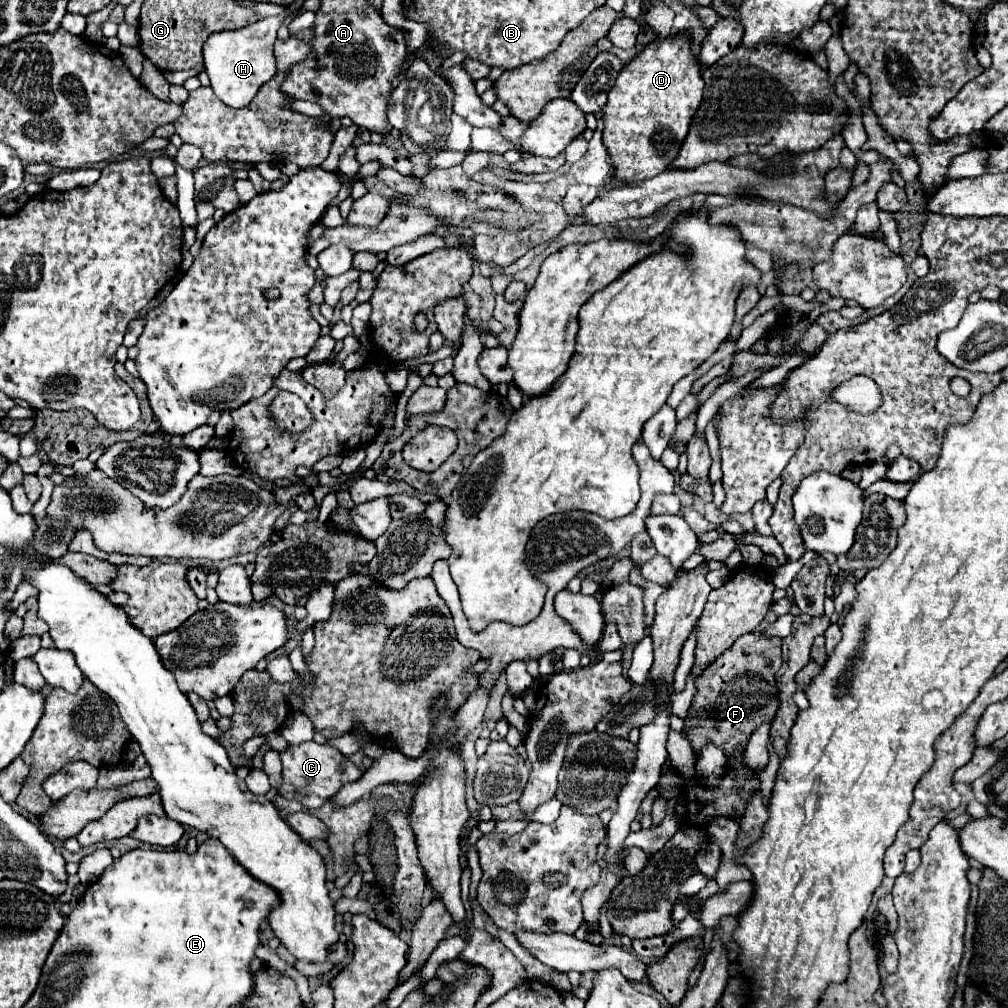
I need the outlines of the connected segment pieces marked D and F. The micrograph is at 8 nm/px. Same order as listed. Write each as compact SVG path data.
M679 34L673 38L651 42L641 54L637 54L629 64L619 72L613 90L609 92L609 100L603 114L603 144L611 156L615 178L625 182L627 186L637 186L637 182L653 178L661 174L665 168L673 164L681 150L681 142L689 132L689 124L697 106L703 98L703 78L701 66L691 52L691 42L687 34Z
M753 632L737 638L737 642L713 662L713 666L707 666L705 672L697 680L697 694L693 696L691 708L685 718L683 734L691 744L693 754L697 756L701 752L701 746L713 742L727 758L731 758L739 746L745 746L751 738L751 734L761 724L771 724L777 708L779 708L779 690L777 690L777 670L781 668L781 638L769 638L763 632Z

